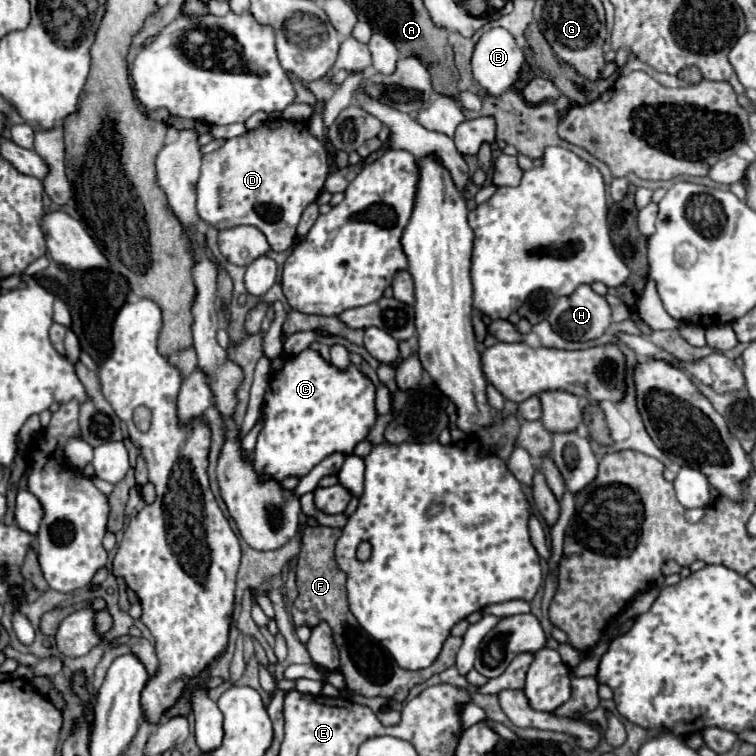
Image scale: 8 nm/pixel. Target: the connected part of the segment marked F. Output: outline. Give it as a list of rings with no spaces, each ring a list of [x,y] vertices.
[[[307,526],[303,530],[303,548],[301,548],[299,558],[297,558],[299,596],[293,602],[293,610],[291,610],[295,626],[301,626],[301,624],[315,626],[321,620],[329,622],[329,626],[333,628],[333,640],[335,640],[339,652],[341,652],[341,674],[345,676],[349,692],[363,694],[363,696],[383,696],[383,698],[403,702],[407,698],[409,690],[415,684],[421,684],[427,678],[431,678],[433,674],[439,674],[439,672],[443,672],[443,670],[447,670],[449,666],[455,664],[455,656],[461,648],[461,638],[455,638],[455,636],[447,638],[443,642],[441,654],[435,658],[435,662],[429,668],[423,668],[423,670],[417,670],[417,672],[399,668],[397,662],[379,644],[375,644],[367,636],[363,636],[363,640],[357,640],[355,638],[355,634],[359,632],[357,620],[349,612],[347,592],[345,592],[347,576],[335,562],[335,542],[339,538],[341,538],[339,528]]]

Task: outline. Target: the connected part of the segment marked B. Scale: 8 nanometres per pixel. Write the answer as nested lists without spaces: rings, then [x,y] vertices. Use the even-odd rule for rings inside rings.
[[[505,28],[487,30],[475,44],[471,58],[475,80],[491,92],[491,96],[501,96],[513,86],[523,62],[523,50]]]

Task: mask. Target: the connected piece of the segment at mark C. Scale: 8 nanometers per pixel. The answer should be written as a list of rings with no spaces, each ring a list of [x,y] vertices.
[[[307,348],[297,356],[289,356],[281,372],[271,372],[261,412],[265,426],[253,454],[255,470],[275,480],[305,476],[329,454],[351,454],[355,444],[365,440],[377,418],[375,386],[359,368],[349,366],[347,372],[341,372]]]

